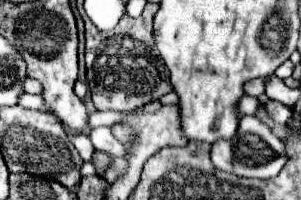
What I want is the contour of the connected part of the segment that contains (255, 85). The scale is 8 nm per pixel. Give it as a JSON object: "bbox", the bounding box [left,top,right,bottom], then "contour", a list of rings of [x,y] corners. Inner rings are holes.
{"bbox":[245,76,271,96],"contour":[[[263,76],[263,78],[255,78],[255,80],[251,80],[251,82],[247,82],[245,84],[245,92],[249,94],[249,96],[261,96],[263,92],[265,92],[265,80],[269,80],[271,76]]]}

